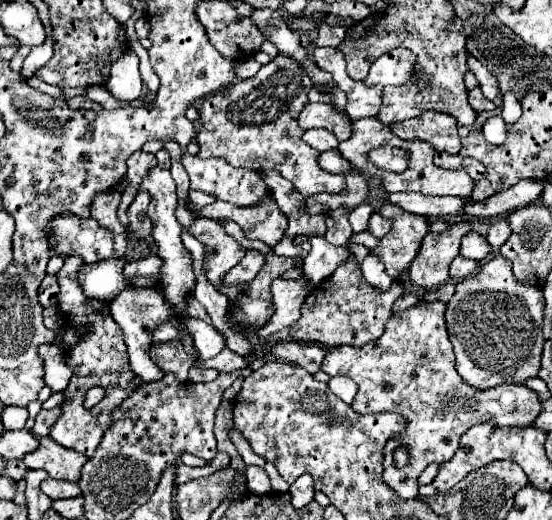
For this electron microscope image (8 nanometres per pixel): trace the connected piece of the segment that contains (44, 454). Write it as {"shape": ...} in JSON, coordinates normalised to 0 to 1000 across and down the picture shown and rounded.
{"shape":[[[91,838],[83,842],[69,842],[72,858],[69,865],[54,869],[51,877],[43,877],[43,888],[51,900],[76,900],[83,904],[94,919],[105,923],[127,923],[127,927],[141,927],[145,923],[145,908],[152,896],[152,885],[159,885],[156,877],[145,877],[141,869],[130,869],[109,854],[101,854]]]}

